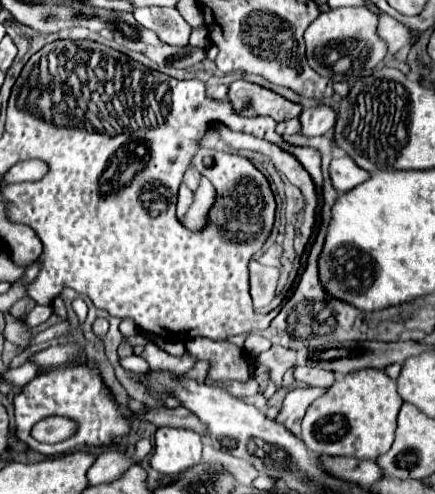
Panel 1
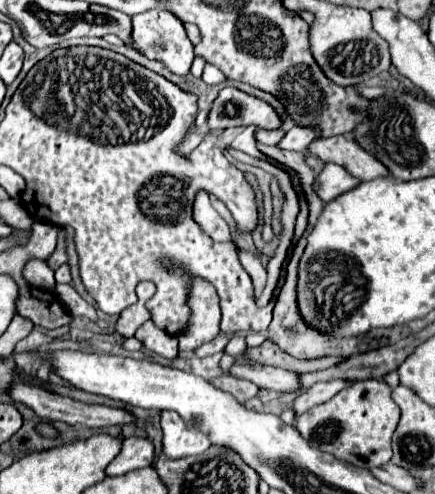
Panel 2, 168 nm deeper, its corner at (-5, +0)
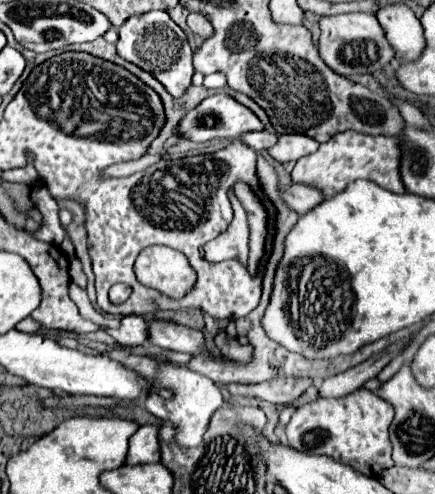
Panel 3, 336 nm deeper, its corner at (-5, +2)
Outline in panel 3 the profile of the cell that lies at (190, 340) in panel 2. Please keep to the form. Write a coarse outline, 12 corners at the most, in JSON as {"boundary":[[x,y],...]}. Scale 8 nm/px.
{"boundary":[[150,246],[136,260],[136,276],[172,298],[196,282],[186,256]]}

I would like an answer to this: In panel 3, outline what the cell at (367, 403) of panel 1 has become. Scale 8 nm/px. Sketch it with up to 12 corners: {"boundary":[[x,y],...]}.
{"boundary":[[366,388],[300,406],[288,444],[378,478],[394,408]]}

